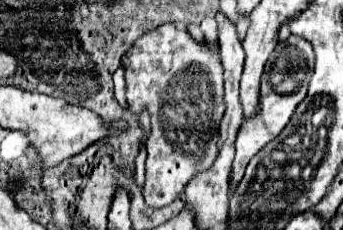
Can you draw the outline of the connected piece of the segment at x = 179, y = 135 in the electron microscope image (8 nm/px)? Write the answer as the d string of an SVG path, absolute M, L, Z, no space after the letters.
M165 23L145 35L141 35L131 49L121 59L125 67L125 83L127 83L127 107L133 113L141 113L149 109L151 113L151 131L145 141L147 161L145 161L145 185L143 197L145 203L153 209L169 205L187 185L187 181L195 175L195 171L209 169L215 159L219 121L223 119L223 67L215 47L207 43L197 43L189 31L179 29L175 23Z

